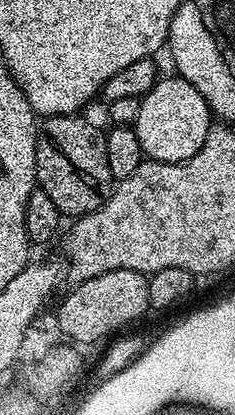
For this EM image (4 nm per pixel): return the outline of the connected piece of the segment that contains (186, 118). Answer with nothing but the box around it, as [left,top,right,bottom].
[133,76,213,162]

